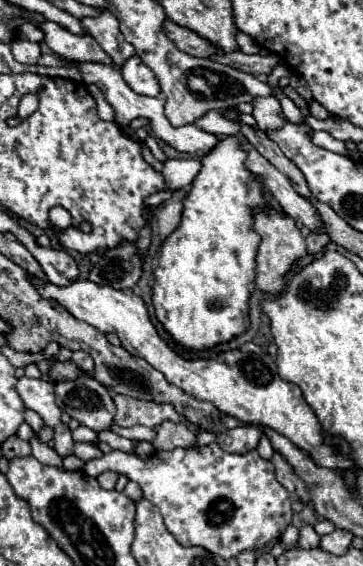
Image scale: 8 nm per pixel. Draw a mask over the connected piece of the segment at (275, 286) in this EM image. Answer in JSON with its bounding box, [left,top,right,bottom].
[254,209,306,295]

